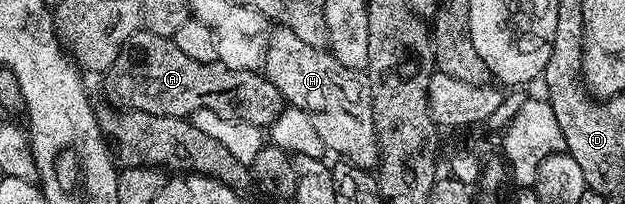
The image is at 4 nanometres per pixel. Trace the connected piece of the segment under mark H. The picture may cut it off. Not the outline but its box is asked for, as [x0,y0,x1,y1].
[264,26,378,170]

